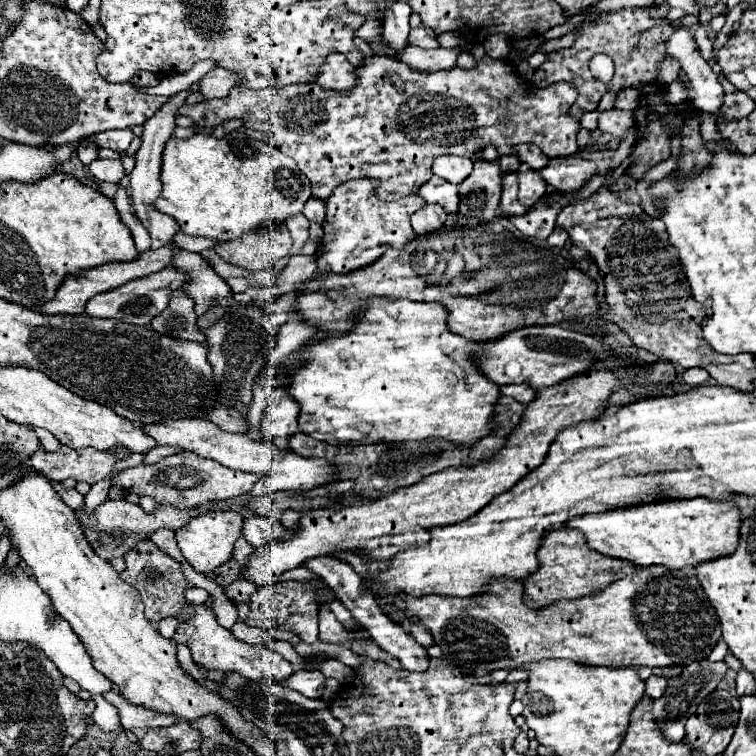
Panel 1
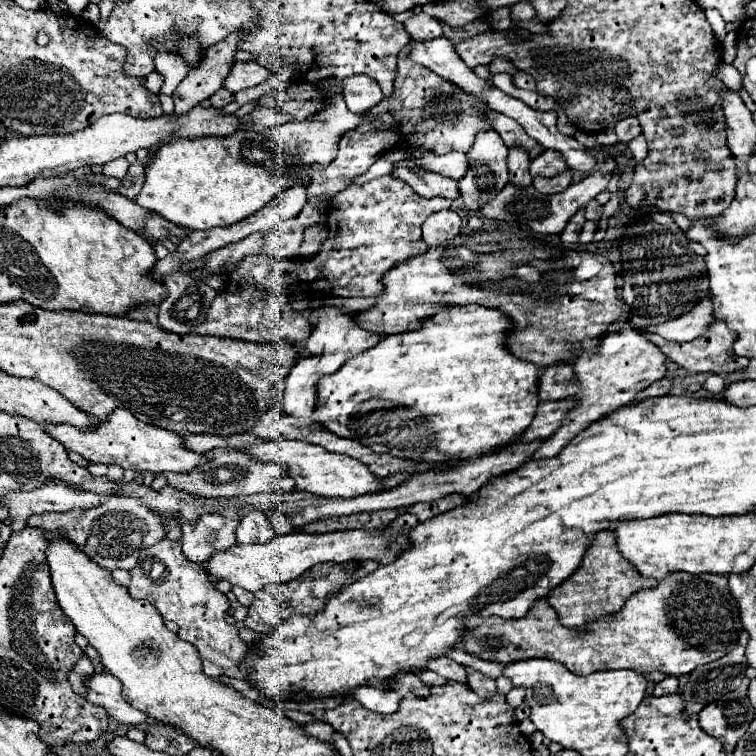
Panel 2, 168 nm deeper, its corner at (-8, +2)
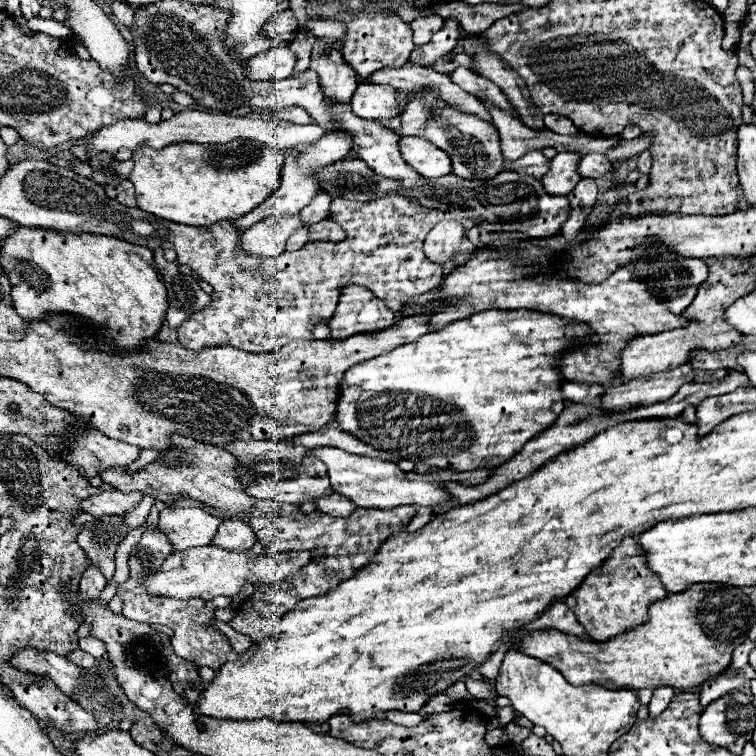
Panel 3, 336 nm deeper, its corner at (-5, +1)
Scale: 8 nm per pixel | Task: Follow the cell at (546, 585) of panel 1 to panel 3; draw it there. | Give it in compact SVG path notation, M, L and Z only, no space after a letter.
M629 536L619 544L619 548L613 550L611 558L599 570L587 576L583 584L565 598L565 604L575 612L577 620L593 640L605 642L635 626L645 624L649 620L647 608L655 600L663 600L667 594L669 592L663 588L657 574L649 570L645 550L633 536Z

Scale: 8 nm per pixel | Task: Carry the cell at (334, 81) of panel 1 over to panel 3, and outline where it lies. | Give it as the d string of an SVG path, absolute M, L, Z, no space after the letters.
M361 82L351 98L351 106L357 116L367 120L397 118L401 114L397 102L397 90L381 84Z

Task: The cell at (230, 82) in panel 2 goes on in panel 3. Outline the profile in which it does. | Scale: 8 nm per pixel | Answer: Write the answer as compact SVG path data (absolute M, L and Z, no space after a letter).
M271 48L247 62L249 80L283 80L293 74L297 56L289 48Z

